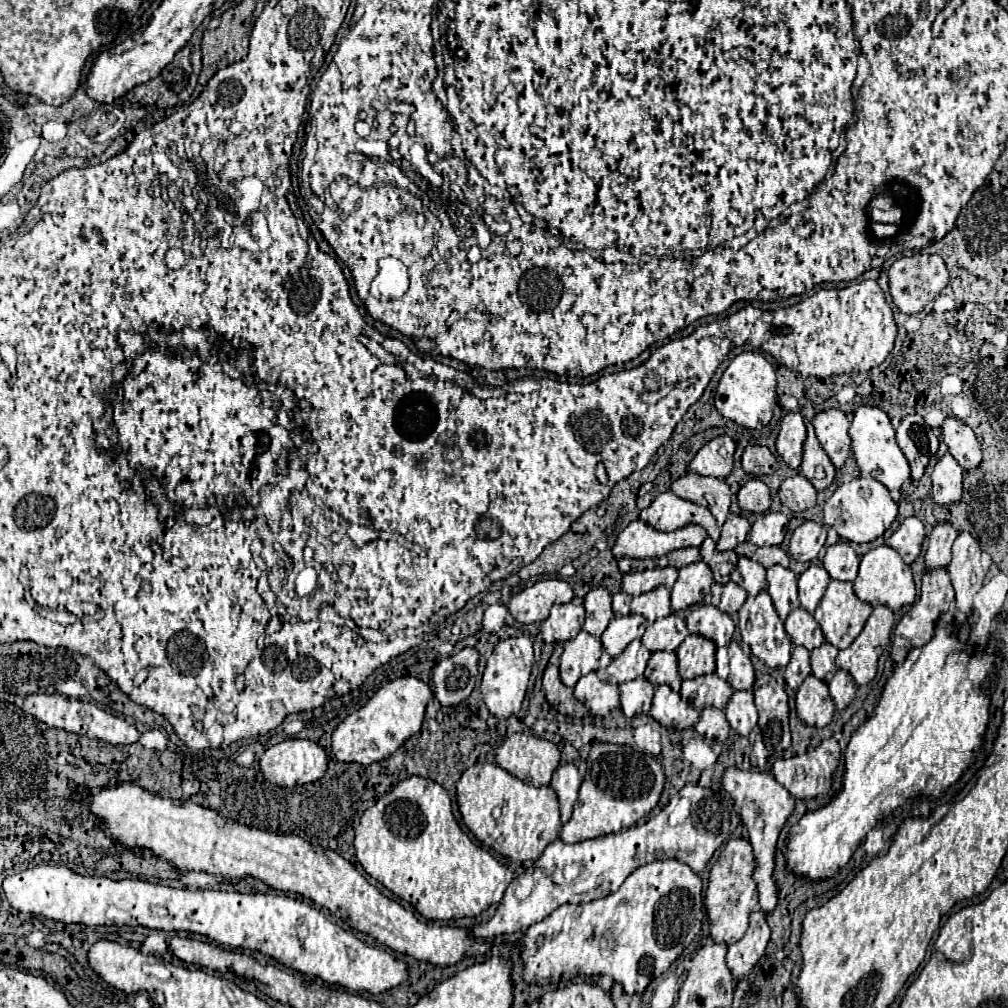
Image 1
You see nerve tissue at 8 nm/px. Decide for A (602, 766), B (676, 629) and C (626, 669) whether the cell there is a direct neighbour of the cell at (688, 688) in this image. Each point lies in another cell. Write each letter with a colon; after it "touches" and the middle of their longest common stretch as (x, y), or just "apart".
A: apart
B: apart
C: apart

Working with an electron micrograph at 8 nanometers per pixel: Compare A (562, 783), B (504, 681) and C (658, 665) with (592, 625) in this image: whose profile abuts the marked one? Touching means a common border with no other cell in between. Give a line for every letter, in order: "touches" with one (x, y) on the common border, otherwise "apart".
A: apart
B: apart
C: apart

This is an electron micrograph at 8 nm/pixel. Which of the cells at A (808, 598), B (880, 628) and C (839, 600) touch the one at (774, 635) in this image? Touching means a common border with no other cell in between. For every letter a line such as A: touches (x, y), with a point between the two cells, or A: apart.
A: apart
B: apart
C: apart

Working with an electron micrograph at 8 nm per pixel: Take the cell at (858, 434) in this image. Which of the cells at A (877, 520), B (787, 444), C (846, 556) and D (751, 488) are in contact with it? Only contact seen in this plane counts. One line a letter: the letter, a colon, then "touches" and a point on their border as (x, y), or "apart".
A: touches (877, 480)
B: apart
C: apart
D: apart

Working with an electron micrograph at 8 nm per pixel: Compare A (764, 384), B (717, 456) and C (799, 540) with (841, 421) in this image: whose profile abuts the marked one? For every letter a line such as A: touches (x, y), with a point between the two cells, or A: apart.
A: apart
B: apart
C: apart

